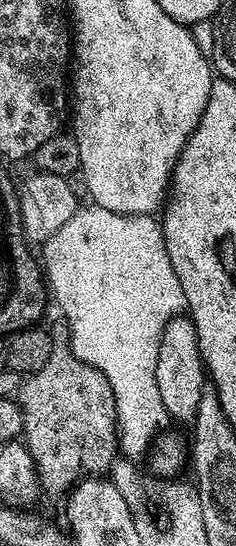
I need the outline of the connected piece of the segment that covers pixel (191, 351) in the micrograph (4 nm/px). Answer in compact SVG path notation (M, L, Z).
M175 316L166 324L162 332L161 348L158 349L157 384L169 419L176 421L177 418L185 424L191 423L196 417L198 400L202 400L206 385L204 361L198 348L198 332L191 317Z

